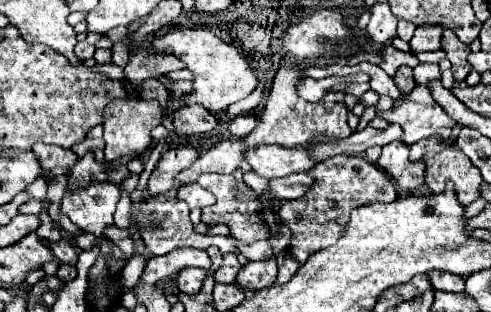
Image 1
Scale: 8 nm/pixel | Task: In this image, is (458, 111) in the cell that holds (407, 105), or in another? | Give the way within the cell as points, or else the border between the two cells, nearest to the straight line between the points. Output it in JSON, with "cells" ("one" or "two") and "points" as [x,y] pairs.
{"cells":"two","points":[[427,85],[427,87],[430,89],[430,92],[432,93],[432,96],[434,97],[434,100],[457,123]]}

